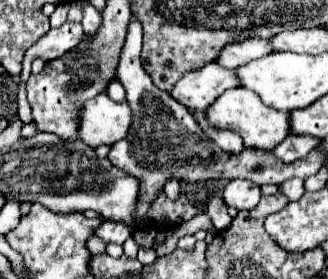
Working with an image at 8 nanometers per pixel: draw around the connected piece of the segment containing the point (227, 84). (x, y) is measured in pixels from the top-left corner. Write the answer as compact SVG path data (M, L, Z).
M210 62L198 70L184 74L170 90L170 96L194 112L194 110L204 110L224 90L234 86L238 86L238 78L234 76L234 70L226 70Z

